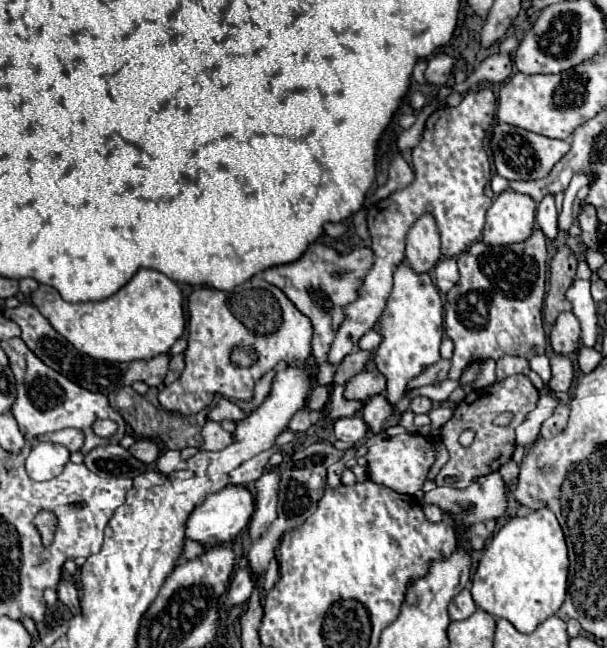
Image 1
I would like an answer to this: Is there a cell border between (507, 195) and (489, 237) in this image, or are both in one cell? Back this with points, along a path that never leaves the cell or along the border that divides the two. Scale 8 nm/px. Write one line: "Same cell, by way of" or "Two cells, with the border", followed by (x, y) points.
Same cell, by way of (490, 215), (495, 232)

